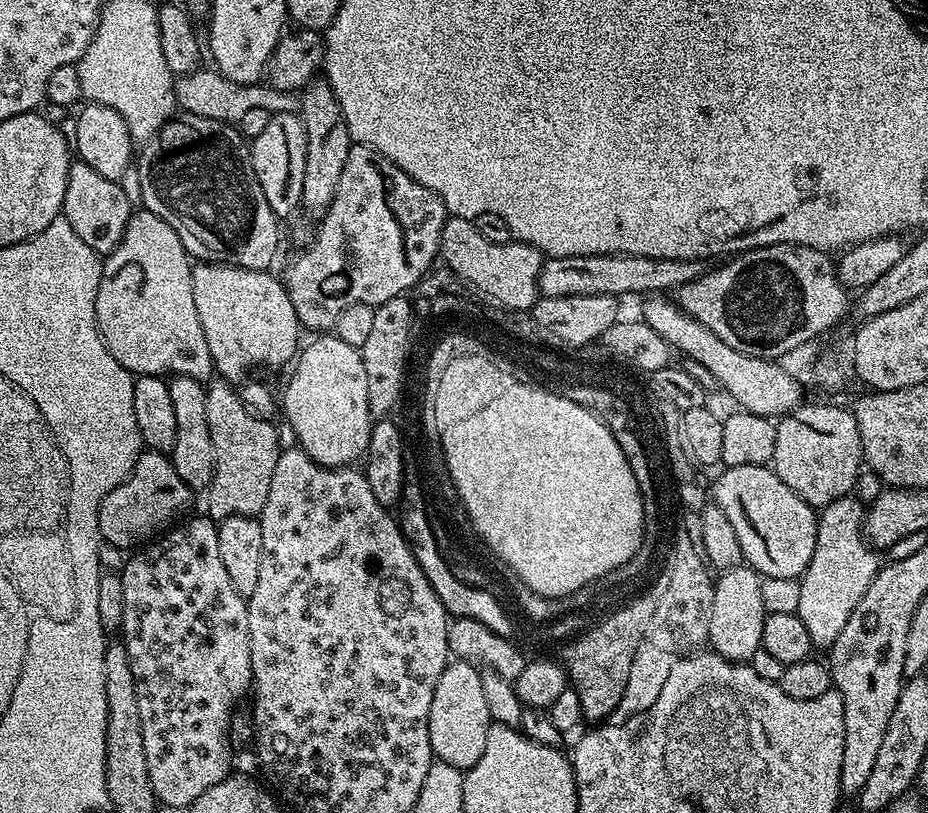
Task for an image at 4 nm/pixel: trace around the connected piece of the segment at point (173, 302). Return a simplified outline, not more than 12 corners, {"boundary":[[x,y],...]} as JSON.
{"boundary":[[133,211],[96,325],[136,376],[213,379],[188,251]]}

